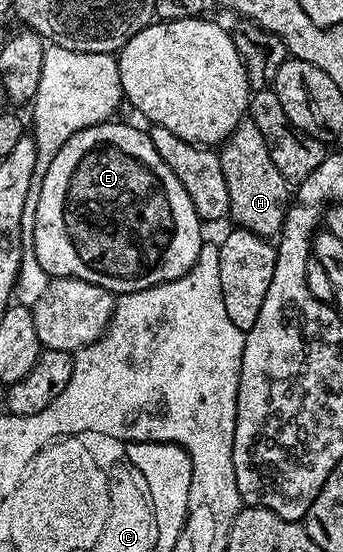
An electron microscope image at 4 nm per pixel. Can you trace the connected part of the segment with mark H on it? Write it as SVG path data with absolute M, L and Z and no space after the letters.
M251 118L241 120L227 140L219 145L218 155L222 162L222 178L226 178L226 190L230 194L228 216L233 220L231 223L265 238L279 237L288 213L290 185L282 178L282 174L278 174L278 166L274 166L273 160L270 159L270 150L266 150L266 142Z

